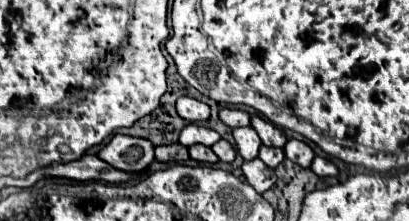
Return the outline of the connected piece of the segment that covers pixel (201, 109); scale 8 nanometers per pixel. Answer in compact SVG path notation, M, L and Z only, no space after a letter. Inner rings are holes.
M183 96L177 100L177 114L189 122L201 122L209 118L209 106L191 96Z

